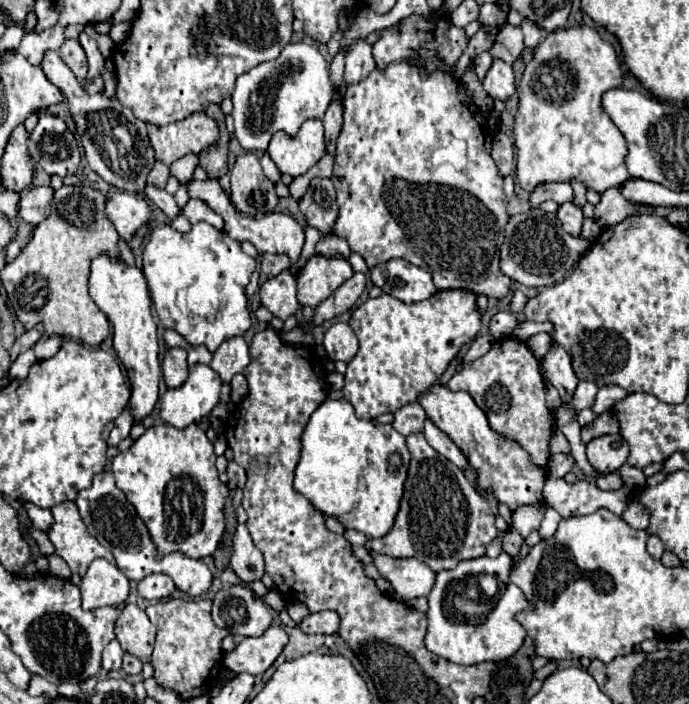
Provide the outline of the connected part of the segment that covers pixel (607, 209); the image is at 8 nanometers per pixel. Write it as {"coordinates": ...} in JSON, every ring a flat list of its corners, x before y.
{"coordinates":[[606,189,600,195,600,203,596,205,594,221,602,229,606,229,606,227,620,223,622,219,626,219,628,215,634,215,634,213,636,213,636,203,624,199,618,189]]}

